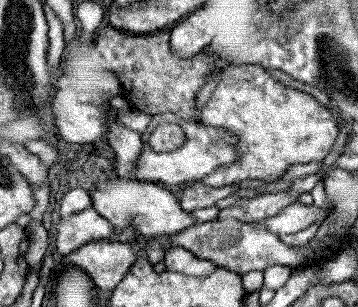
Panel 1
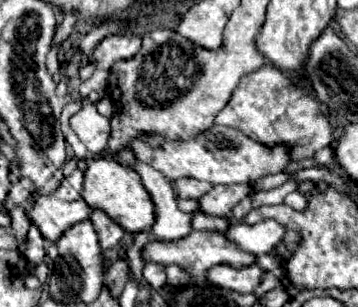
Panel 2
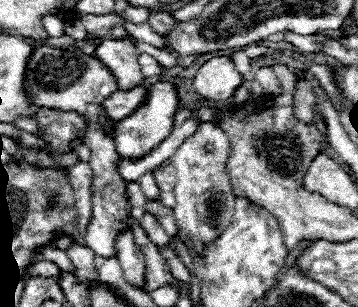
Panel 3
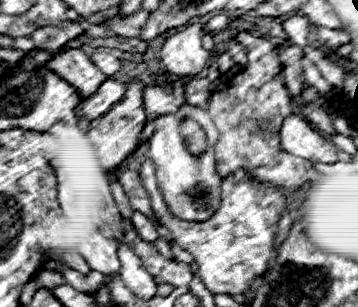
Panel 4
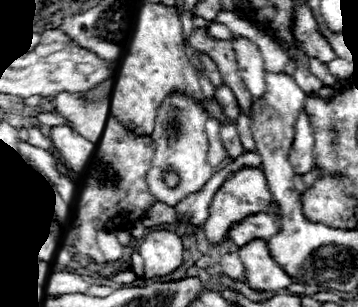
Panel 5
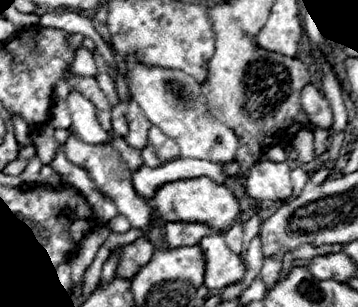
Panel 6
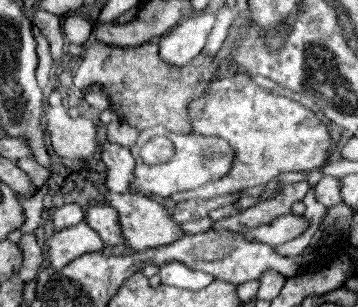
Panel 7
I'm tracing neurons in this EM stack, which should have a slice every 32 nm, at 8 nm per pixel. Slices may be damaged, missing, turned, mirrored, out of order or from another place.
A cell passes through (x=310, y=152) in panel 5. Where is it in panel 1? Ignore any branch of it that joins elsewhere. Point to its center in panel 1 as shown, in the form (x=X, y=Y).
(x=177, y=259)

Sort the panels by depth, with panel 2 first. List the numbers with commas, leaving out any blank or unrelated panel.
2, 6, 3, 5, 4, 7, 1

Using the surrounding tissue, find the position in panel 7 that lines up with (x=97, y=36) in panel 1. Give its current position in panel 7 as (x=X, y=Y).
(x=85, y=51)

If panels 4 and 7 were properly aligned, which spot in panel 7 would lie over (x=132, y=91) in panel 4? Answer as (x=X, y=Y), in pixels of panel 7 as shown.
(x=107, y=200)

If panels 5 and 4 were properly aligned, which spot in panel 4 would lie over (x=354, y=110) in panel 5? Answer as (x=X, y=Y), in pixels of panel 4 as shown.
(x=26, y=238)

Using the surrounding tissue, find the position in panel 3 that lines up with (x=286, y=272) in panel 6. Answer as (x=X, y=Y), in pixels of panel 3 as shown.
(x=164, y=4)

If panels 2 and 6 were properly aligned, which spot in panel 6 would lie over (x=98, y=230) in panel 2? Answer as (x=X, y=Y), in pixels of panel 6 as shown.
(x=187, y=243)

